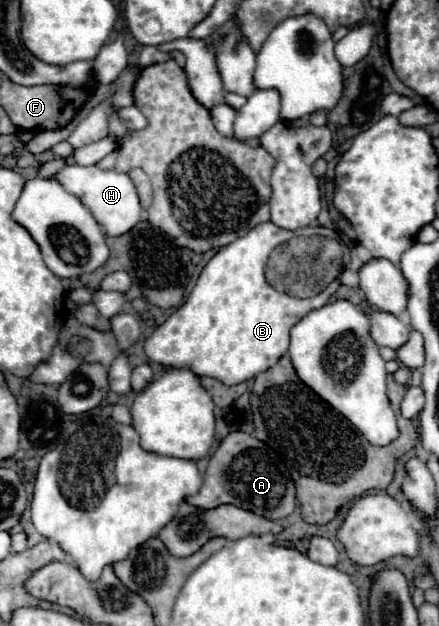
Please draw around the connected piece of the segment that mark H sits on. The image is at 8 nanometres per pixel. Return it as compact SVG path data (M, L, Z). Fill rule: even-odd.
M68 165L64 167L56 179L60 181L60 185L74 193L94 215L94 219L100 223L100 227L104 229L106 235L110 237L118 237L128 233L138 221L140 221L140 201L138 201L138 193L136 187L132 183L132 179L126 173L118 173L118 171L104 171L98 169L96 165L90 167L82 167L82 165Z

